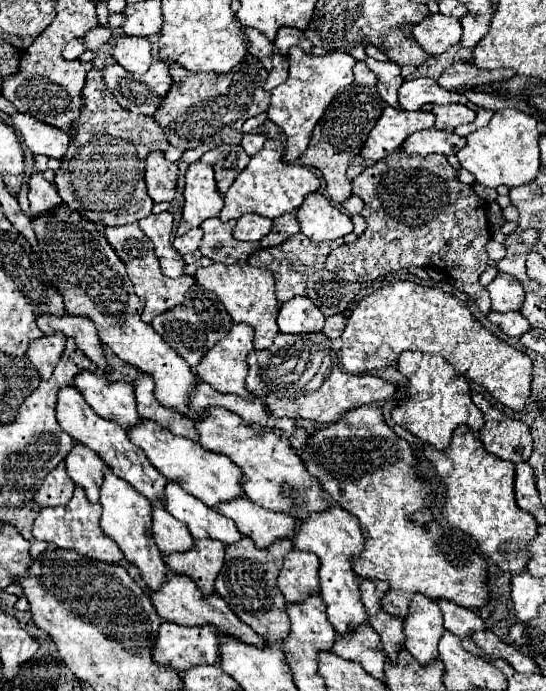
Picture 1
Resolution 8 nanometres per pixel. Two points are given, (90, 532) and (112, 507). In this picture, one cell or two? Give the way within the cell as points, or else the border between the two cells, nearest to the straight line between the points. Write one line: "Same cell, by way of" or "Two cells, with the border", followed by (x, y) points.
Two cells, with the border (99, 501), (102, 506), (100, 517), (101, 530), (108, 537), (115, 540), (116, 545), (119, 545), (119, 548), (123, 550), (124, 559)

